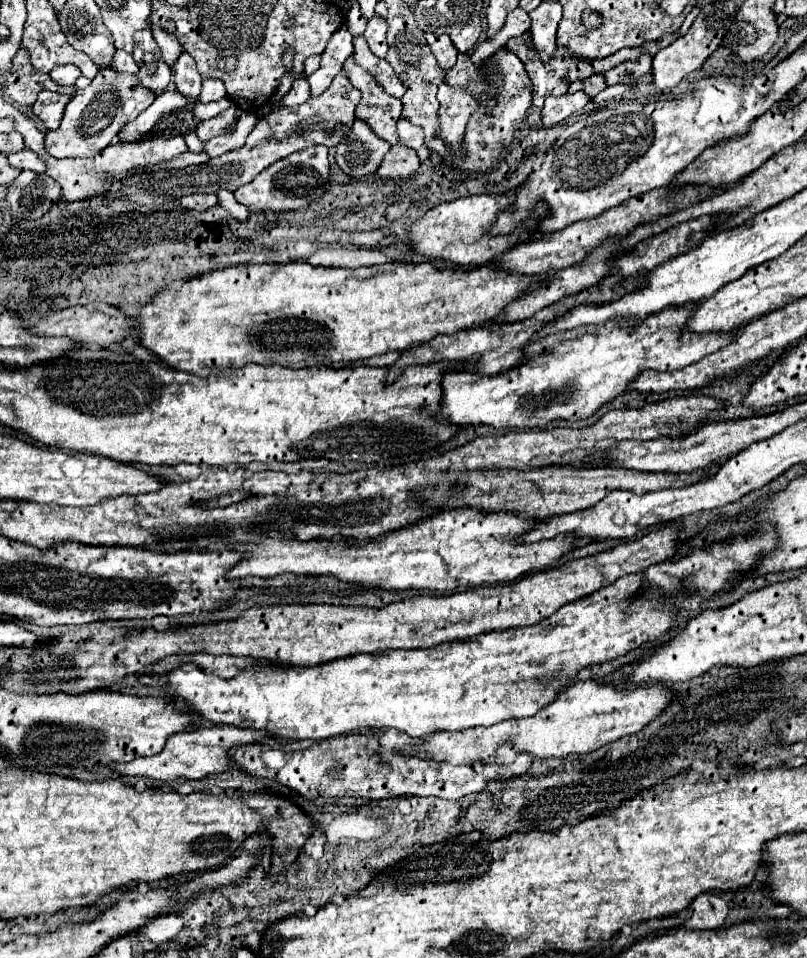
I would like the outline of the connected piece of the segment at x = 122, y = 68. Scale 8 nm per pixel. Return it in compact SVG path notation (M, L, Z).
M116 50L116 54L114 54L114 68L118 72L128 72L128 74L136 74L138 72L138 64L134 62L132 54L122 52L122 50Z

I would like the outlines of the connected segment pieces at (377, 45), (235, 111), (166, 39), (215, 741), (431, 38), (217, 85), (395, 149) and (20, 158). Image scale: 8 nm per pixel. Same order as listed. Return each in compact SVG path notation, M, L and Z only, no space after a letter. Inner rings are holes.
M372 16L368 26L366 26L366 42L370 46L370 50L378 56L378 58L384 58L386 52L388 52L388 44L386 44L386 20L380 18L380 16Z
M232 104L228 110L224 110L218 118L210 118L210 120L204 120L202 124L200 124L200 128L198 128L198 138L202 140L202 142L206 142L206 140L210 140L210 138L214 138L214 136L218 136L218 134L224 134L226 132L226 128L234 122L234 118L238 118L242 114L242 110L236 106L236 104Z
M152 28L152 32L154 32L156 42L158 42L160 50L162 50L162 58L164 58L164 62L172 68L174 62L178 60L178 56L184 52L182 46L178 44L178 40L174 40L174 36L170 36L168 32L162 32L162 28Z
M212 726L212 728L198 728L192 732L182 732L170 736L166 742L166 748L162 754L148 756L148 758L138 758L128 764L112 764L114 770L120 774L128 776L146 776L146 778L156 778L156 780L200 780L210 774L220 774L230 768L230 758L228 752L232 746L238 744L256 744L262 742L264 738L270 738L266 732L258 732L252 728L234 728L234 726Z
M426 34L426 40L428 40L432 54L436 56L436 60L442 68L452 68L456 64L458 50L452 44L450 36L446 36L446 34Z
M214 78L204 80L200 102L212 102L212 100L220 100L224 96L226 96L226 88L224 88L222 80L214 80Z
M396 144L384 156L384 160L378 168L378 176L388 178L388 180L408 178L418 170L418 166L420 166L420 160L418 160L416 152L404 144Z
M22 150L16 154L10 154L10 166L20 168L20 170L32 170L32 172L46 172L46 162L36 156L32 150Z

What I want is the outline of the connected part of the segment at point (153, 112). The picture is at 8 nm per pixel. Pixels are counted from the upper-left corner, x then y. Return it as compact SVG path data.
M164 90L162 94L158 94L158 98L130 124L126 124L120 134L118 140L122 142L134 142L136 138L144 136L146 132L150 132L150 128L166 114L166 112L174 112L176 108L186 108L190 104L190 98L182 96L176 90Z

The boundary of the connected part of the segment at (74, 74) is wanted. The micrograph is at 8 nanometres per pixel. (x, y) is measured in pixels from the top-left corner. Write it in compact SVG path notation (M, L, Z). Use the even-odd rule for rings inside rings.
M64 64L50 72L50 78L60 86L74 86L76 78L80 78L80 76L82 76L82 72L74 64Z

